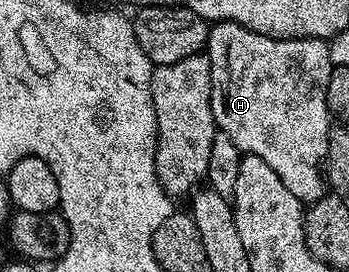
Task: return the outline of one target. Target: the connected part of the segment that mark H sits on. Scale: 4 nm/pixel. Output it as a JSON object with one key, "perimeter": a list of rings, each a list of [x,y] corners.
{"perimeter":[[[220,20],[210,25],[205,55],[211,64],[211,109],[213,110],[216,129],[222,135],[228,136],[238,146],[240,153],[263,159],[277,173],[277,178],[281,178],[281,182],[285,182],[286,188],[293,193],[293,198],[297,198],[307,206],[320,200],[325,195],[325,168],[323,163],[327,151],[327,136],[333,127],[331,111],[327,109],[327,87],[329,86],[329,74],[333,67],[330,43],[326,40],[319,40],[316,36],[297,38],[296,40],[278,40],[277,38],[269,38],[265,34],[257,34],[248,28],[241,28],[228,20]]]}

